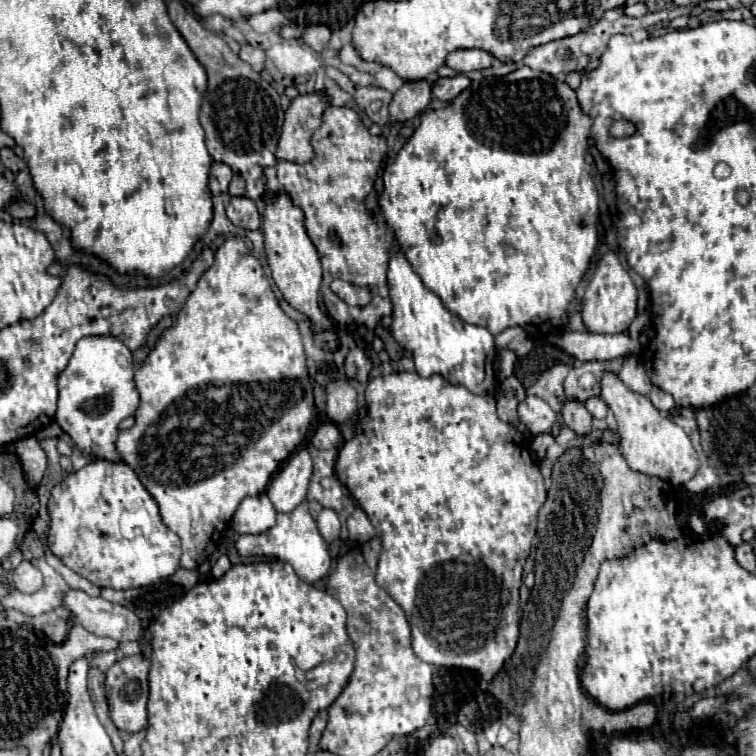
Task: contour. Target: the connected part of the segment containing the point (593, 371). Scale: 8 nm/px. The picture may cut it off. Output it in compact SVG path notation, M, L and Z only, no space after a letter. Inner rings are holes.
M626 357L607 362L585 362L579 368L573 368L565 378L565 394L577 400L589 400L599 396L601 380L606 371L617 374Z

